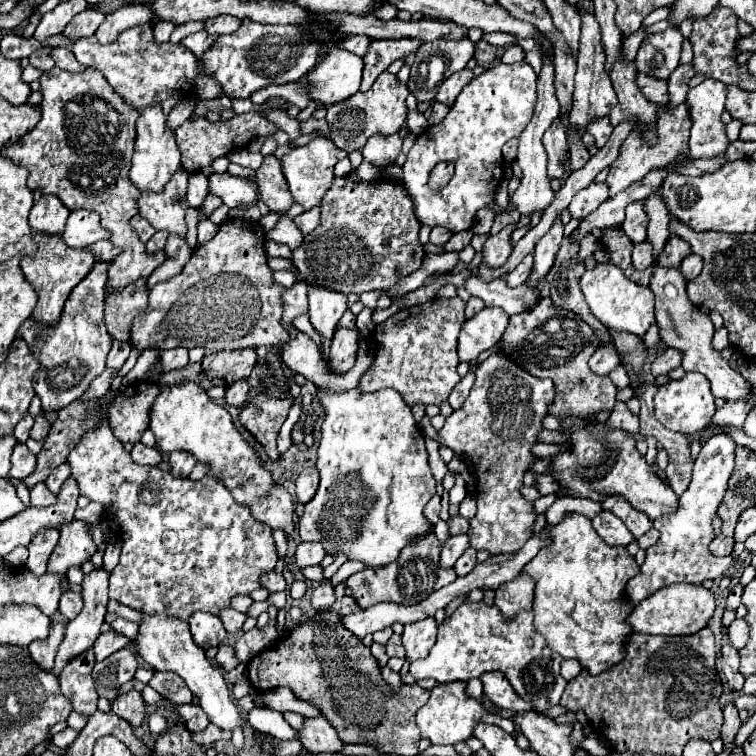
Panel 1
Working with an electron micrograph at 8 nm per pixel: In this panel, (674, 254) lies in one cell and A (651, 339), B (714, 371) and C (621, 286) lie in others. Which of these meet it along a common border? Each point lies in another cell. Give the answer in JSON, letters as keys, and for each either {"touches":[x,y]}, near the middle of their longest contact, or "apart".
{"A":"apart","B":{"touches":[665,266]},"C":"apart"}

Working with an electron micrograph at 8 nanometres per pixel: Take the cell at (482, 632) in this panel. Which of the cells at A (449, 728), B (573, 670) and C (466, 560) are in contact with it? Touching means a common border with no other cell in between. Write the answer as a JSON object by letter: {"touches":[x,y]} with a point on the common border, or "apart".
{"A":{"touches":[453,681]},"B":{"touches":[560,673]},"C":"apart"}

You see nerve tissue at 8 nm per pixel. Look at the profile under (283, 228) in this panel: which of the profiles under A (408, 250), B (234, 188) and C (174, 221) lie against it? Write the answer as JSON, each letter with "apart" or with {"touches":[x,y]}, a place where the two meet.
{"A":{"touches":[301,244]},"B":"apart","C":"apart"}

